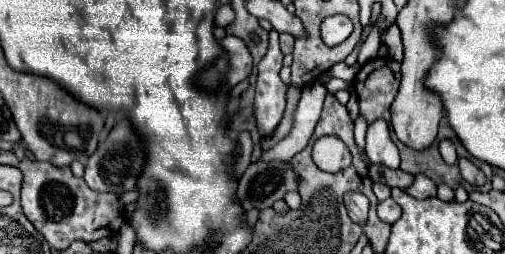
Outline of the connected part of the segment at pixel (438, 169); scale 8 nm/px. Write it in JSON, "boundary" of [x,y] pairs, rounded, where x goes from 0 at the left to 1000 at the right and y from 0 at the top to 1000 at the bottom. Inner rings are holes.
{"boundary":[[[877,465],[873,472],[873,528],[865,535],[865,559],[853,583],[826,598],[826,591],[814,591],[814,583],[806,583],[802,567],[790,559],[786,583],[794,598],[794,669],[802,669],[802,677],[810,677],[818,693],[842,685],[865,732],[869,724],[885,724],[893,748],[905,748],[905,732],[917,732],[929,756],[933,732],[913,701],[905,646],[897,646],[897,654],[881,646],[877,622],[873,622],[873,606],[869,606],[869,559],[877,543],[889,551],[889,535],[901,535],[901,520],[893,520],[885,504],[885,472]]]}

